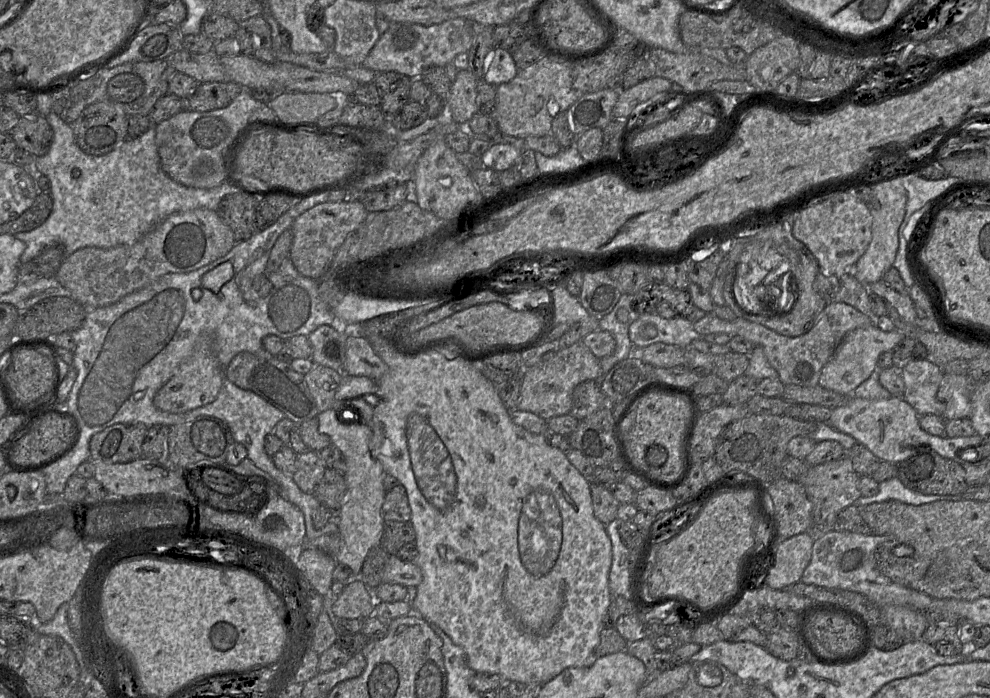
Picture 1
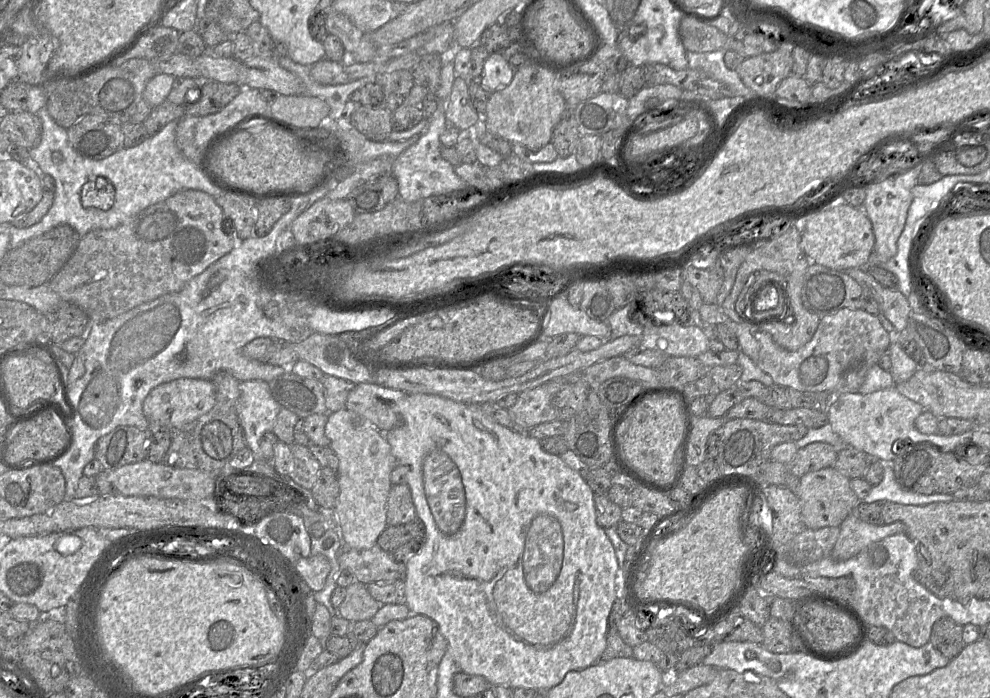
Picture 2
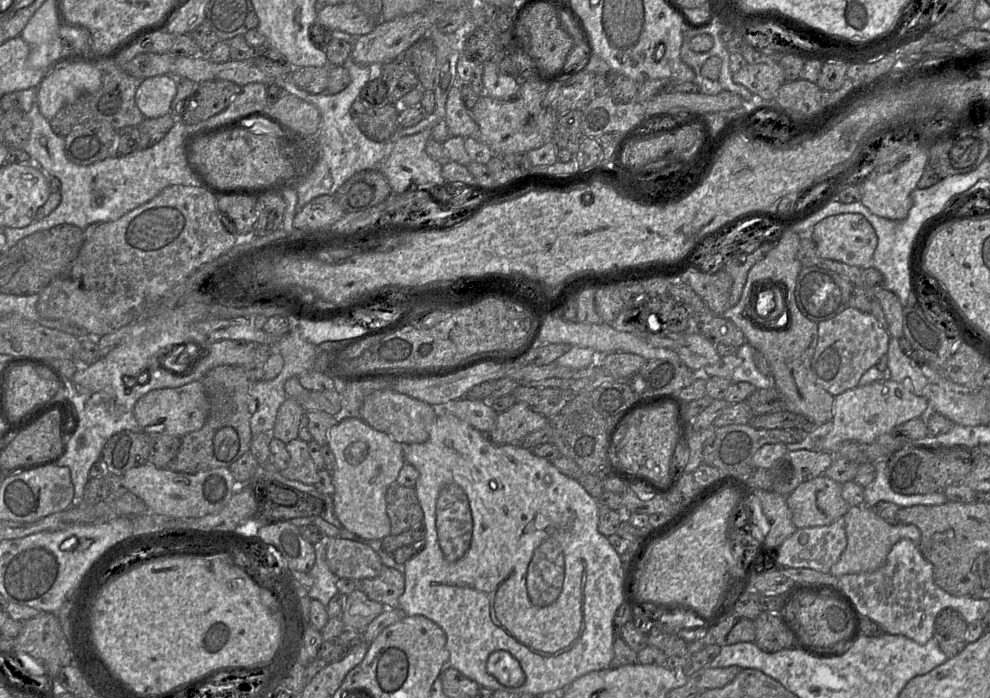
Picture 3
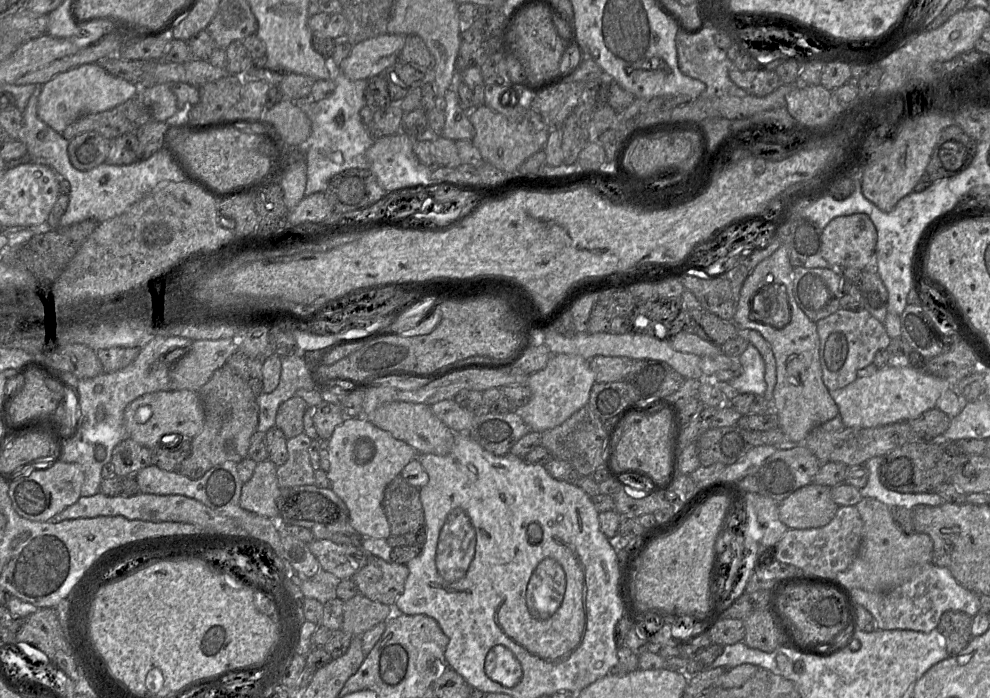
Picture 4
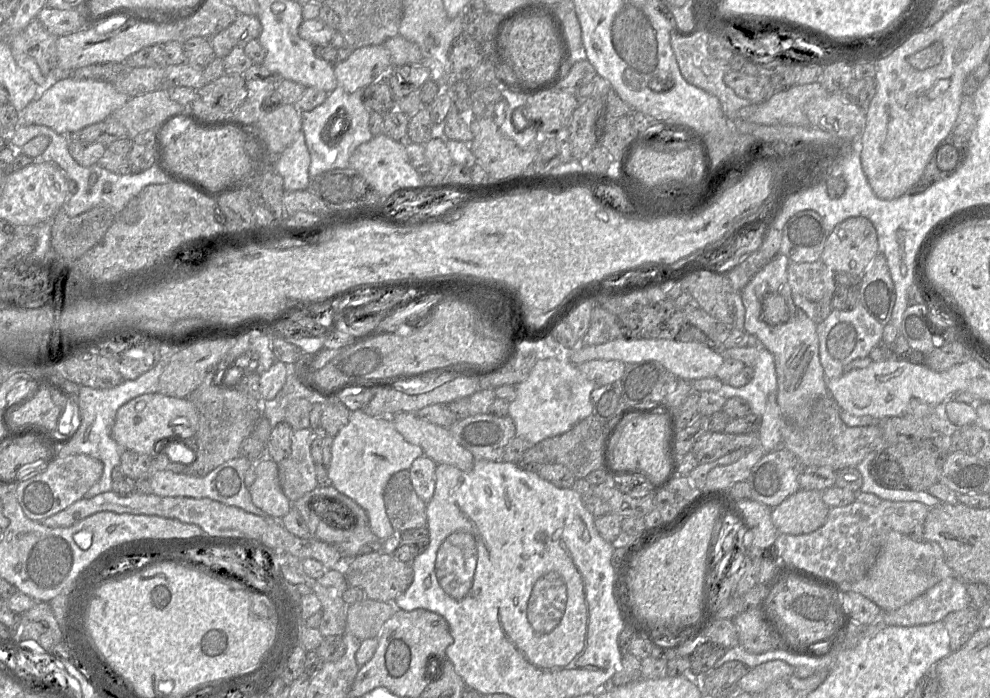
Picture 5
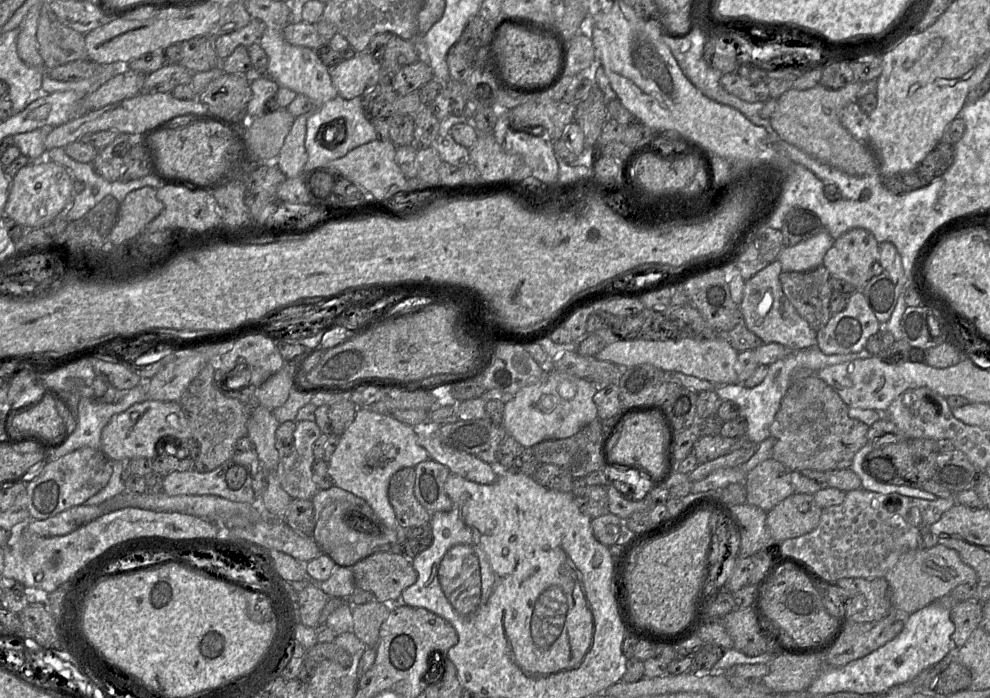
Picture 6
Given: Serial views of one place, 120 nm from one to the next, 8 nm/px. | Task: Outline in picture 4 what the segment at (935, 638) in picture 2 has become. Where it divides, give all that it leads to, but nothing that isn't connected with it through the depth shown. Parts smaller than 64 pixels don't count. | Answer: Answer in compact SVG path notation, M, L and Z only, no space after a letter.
M962 611L944 612L936 627L943 638L948 655L957 655L972 639L973 617Z

